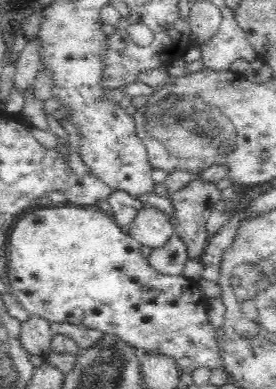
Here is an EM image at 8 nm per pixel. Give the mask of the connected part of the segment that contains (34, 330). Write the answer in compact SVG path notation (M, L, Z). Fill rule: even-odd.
M29 315L20 321L18 339L22 349L31 356L42 356L50 350L49 321L46 318Z

